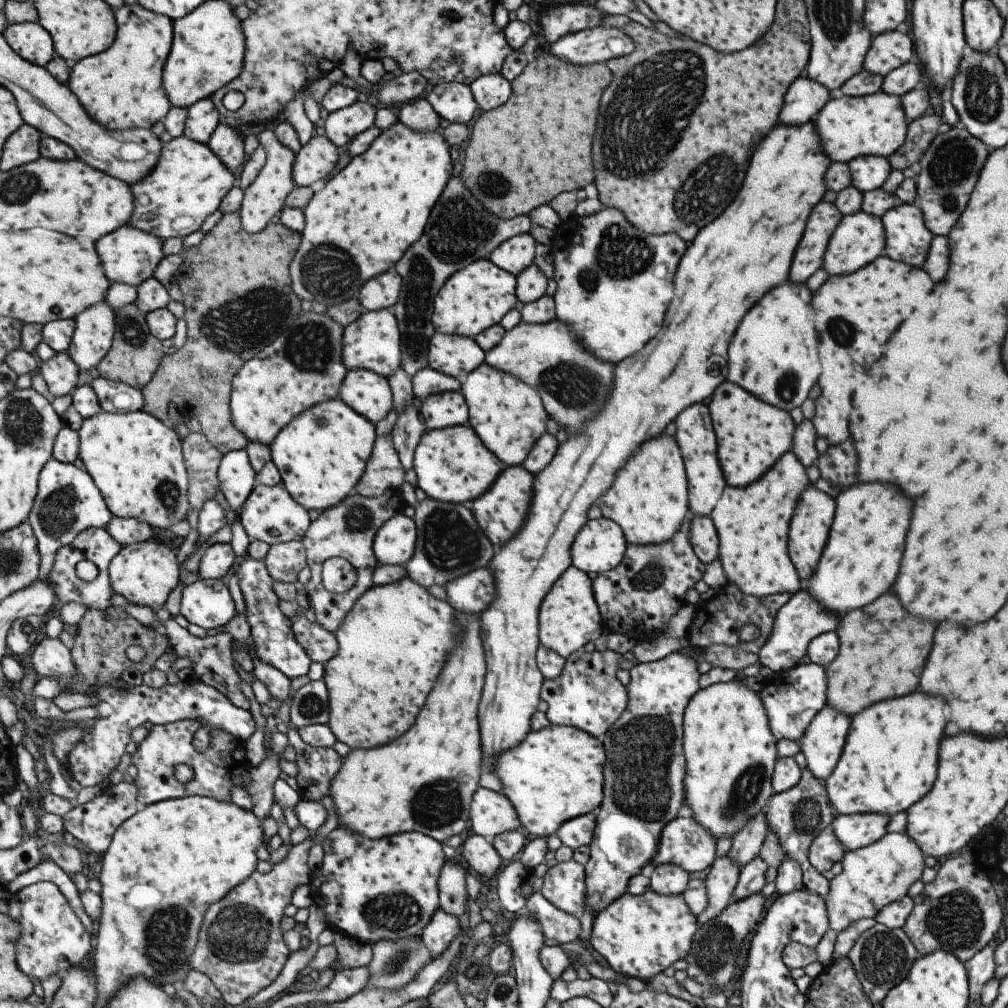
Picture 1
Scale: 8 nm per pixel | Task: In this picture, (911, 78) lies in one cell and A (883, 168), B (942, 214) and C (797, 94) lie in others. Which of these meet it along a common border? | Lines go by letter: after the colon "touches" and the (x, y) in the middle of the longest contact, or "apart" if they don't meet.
A: apart
B: apart
C: apart

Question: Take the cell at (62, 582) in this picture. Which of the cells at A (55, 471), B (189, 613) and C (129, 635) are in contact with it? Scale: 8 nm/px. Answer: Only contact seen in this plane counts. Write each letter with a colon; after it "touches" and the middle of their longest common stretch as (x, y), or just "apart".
A: touches (71, 542)
B: apart
C: touches (97, 608)

